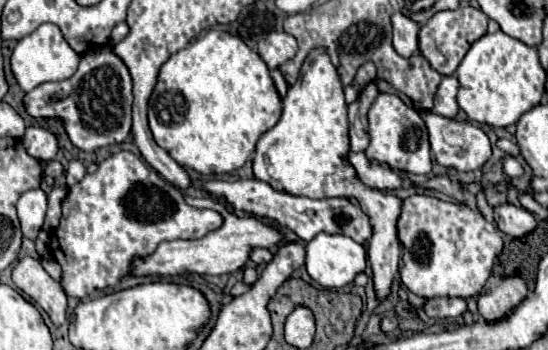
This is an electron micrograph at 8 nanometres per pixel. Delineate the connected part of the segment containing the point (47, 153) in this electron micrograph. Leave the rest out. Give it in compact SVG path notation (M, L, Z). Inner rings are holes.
M28 127L24 137L22 137L22 143L24 143L28 155L40 159L42 163L52 161L56 157L56 153L58 153L56 135L42 129L42 127Z

